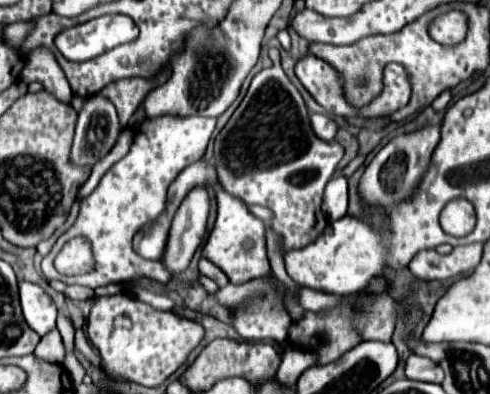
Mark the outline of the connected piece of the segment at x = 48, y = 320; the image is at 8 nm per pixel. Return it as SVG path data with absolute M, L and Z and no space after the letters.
M29 281L19 283L19 295L21 295L21 307L27 325L39 335L51 331L57 321L57 307L53 299L39 285Z

